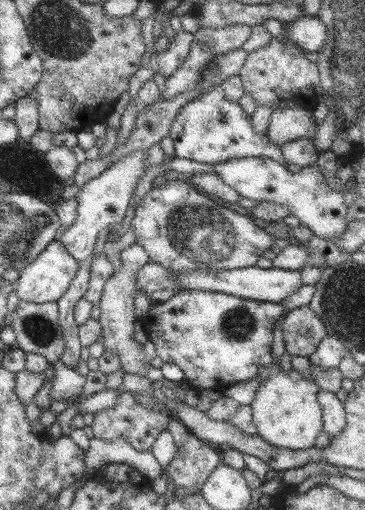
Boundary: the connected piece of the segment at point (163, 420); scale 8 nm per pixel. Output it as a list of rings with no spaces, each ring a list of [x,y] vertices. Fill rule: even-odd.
[[[120,387],[115,391],[120,393],[117,405],[93,414],[90,425],[92,434],[102,440],[125,438],[133,446],[133,449],[140,452],[149,451],[155,438],[165,429],[166,424],[170,420],[170,415],[166,412],[152,412],[141,406],[124,387]]]

